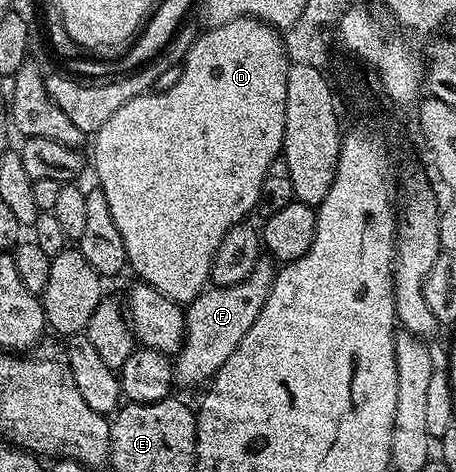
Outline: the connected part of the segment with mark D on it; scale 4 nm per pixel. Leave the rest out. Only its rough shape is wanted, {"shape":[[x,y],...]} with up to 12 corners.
{"shape":[[242,16],[94,133],[130,271],[188,305],[285,138]]}

